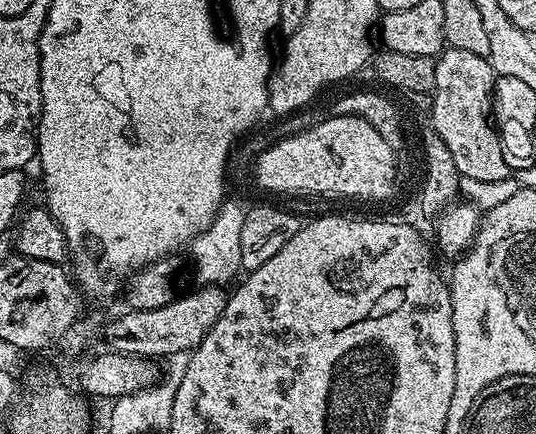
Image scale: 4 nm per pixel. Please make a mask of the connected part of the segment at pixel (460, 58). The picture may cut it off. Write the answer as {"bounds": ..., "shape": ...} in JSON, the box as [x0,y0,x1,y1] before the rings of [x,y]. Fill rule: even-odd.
{"bounds":[430,46,512,183],"shape":[[[447,46],[436,60],[436,79],[432,92],[434,108],[430,111],[434,118],[432,129],[440,141],[448,145],[448,153],[452,153],[452,161],[456,161],[459,176],[463,180],[471,179],[474,183],[502,183],[506,178],[511,178],[512,172],[504,161],[496,123],[492,118],[496,76],[489,58]]]}

